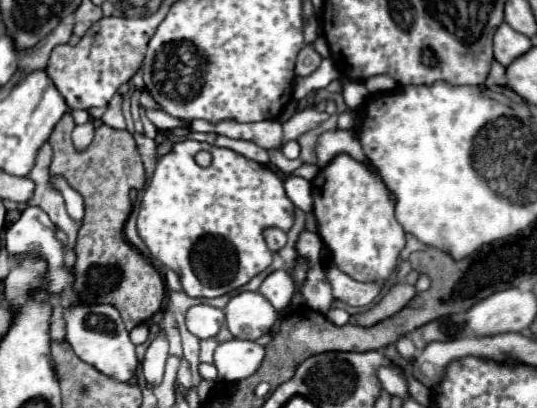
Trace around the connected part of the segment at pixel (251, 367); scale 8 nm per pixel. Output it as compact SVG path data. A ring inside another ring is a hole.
M232 339L228 343L220 343L214 355L218 381L236 383L252 377L258 371L264 361L264 345L256 341Z

